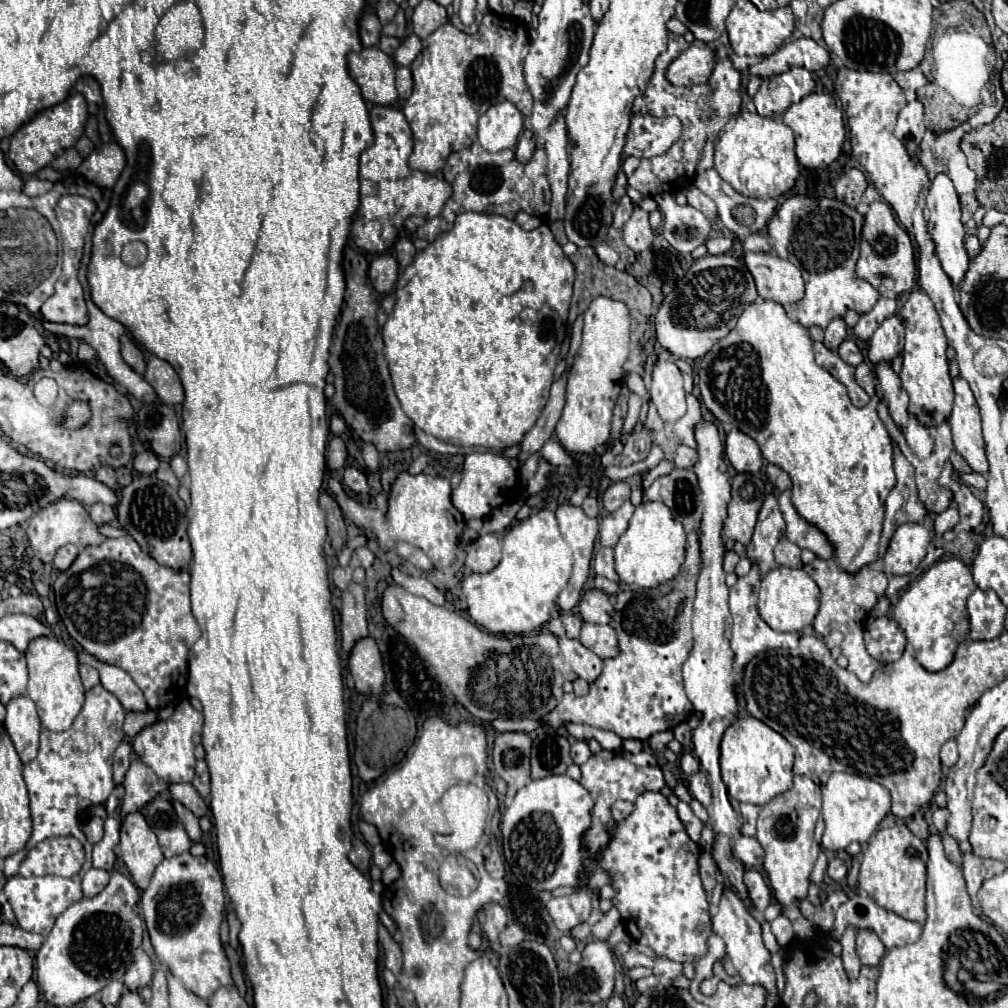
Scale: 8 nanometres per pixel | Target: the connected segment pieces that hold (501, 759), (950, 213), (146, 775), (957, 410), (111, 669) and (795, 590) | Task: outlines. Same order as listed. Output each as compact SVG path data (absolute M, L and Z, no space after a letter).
M503 732L493 744L493 768L507 782L507 802L521 786L531 782L529 776L531 738L523 732Z
M939 174L935 176L935 180L931 182L931 190L927 194L927 230L931 234L931 240L935 244L935 256L941 262L943 272L949 276L951 284L957 286L967 272L969 266L969 256L967 250L963 246L965 242L965 230L961 224L961 206L959 206L959 196L955 192L955 186L951 182L949 176Z
M135 756L131 760L131 766L125 774L125 798L123 798L123 806L121 806L121 814L129 814L129 812L137 812L141 810L149 800L153 800L155 796L159 796L161 792L161 780L153 774L153 770L149 770L139 756Z
M961 376L953 378L953 390L955 404L949 416L949 426L953 432L955 450L965 458L973 472L985 474L985 470L989 470L989 464L985 462L985 442L981 434L979 406L969 384Z
M81 652L79 654L79 662L83 664L89 664L89 666L95 666L99 670L99 676L101 676L101 684L119 698L119 702L123 704L125 710L131 710L131 712L145 712L147 710L147 702L145 702L145 696L143 692L139 690L139 686L133 682L133 678L117 668L117 666L109 666L109 664L103 664L99 662L97 658Z
M777 566L761 580L759 614L773 630L799 632L813 622L817 610L819 610L819 588L803 568Z

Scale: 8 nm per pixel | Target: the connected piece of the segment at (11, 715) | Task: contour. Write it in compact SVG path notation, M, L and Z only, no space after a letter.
M15 696L7 704L5 730L11 736L15 750L23 762L37 756L37 738L41 730L41 720L37 716L37 706L27 696Z

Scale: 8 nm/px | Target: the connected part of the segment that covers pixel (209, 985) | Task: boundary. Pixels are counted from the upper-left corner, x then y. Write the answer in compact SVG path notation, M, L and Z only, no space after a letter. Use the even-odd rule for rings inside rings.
M179 854L165 858L141 896L141 912L157 958L199 998L211 998L219 986L231 986L229 960L219 940L225 894L218 866L205 856ZM167 906L167 908L163 908ZM183 924L183 926L181 926Z

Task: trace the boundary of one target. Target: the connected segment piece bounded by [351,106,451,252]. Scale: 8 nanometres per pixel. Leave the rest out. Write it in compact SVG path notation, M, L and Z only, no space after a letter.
M373 106L369 112L369 118L371 118L375 142L371 148L367 148L361 154L361 160L359 160L361 188L359 188L359 208L353 214L353 224L351 224L351 240L367 252L385 252L393 246L395 236L399 236L399 232L403 230L403 222L409 216L419 216L425 220L435 218L443 210L445 202L449 200L451 186L439 176L433 176L427 172L417 172L407 166L409 154L413 150L413 136L411 136L411 128L401 110L397 110L393 106Z

